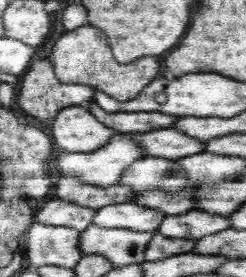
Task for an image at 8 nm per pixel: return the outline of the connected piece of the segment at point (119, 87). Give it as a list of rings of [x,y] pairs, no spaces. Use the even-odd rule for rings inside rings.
[[[83,26],[75,32],[63,34],[55,42],[49,60],[53,62],[54,73],[61,82],[79,82],[108,94],[119,102],[136,98],[139,93],[159,75],[159,60],[155,55],[143,55],[130,63],[120,63],[111,52],[110,43],[105,34],[95,26]]]

